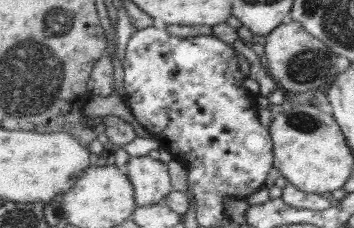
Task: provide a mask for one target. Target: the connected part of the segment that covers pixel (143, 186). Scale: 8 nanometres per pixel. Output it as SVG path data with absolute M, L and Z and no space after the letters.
M131 156L123 170L132 182L138 206L161 203L173 191L167 164L160 160L150 156Z

